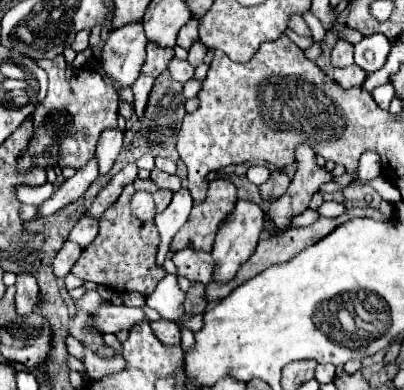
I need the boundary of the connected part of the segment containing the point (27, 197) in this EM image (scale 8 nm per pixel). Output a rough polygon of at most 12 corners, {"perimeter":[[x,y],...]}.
{"perimeter":[[50,182],[34,188],[20,186],[22,204],[40,206],[56,188]]}

